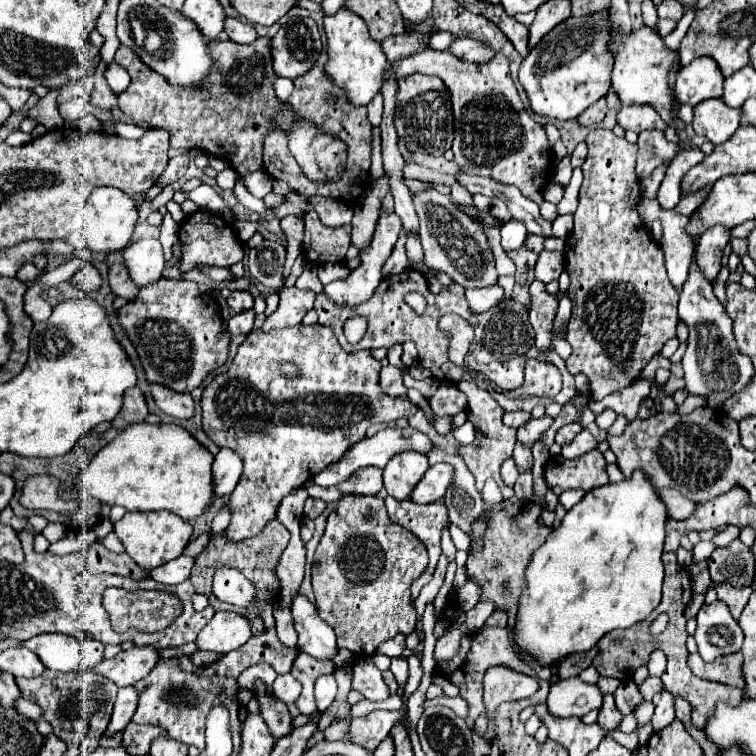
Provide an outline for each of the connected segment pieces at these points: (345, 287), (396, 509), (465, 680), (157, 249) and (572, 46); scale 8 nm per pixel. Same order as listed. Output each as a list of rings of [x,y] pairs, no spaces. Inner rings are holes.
[[[393,212],[393,214],[381,214],[379,220],[377,220],[377,226],[375,226],[375,232],[373,232],[373,238],[369,242],[369,246],[361,252],[361,264],[359,268],[355,268],[345,280],[337,280],[337,282],[331,282],[325,286],[325,294],[335,300],[337,304],[347,304],[347,306],[355,306],[355,304],[361,304],[365,300],[369,300],[375,292],[375,288],[379,286],[383,274],[381,274],[381,268],[383,264],[387,262],[387,258],[391,256],[393,252],[393,246],[399,238],[399,232],[401,232],[401,218]]]
[[[393,496],[385,498],[385,508],[387,508],[387,514],[389,514],[391,522],[397,522],[399,526],[413,532],[425,544],[427,554],[429,554],[429,568],[411,586],[411,594],[413,594],[413,600],[415,600],[419,596],[419,590],[431,580],[435,564],[439,560],[441,530],[449,522],[447,508],[439,502],[433,502],[433,504],[413,504],[409,500],[397,502]]]
[[[485,626],[485,628],[477,630],[475,634],[471,634],[469,650],[459,654],[459,664],[461,664],[461,666],[459,666],[459,672],[449,674],[449,660],[439,662],[435,674],[443,674],[445,678],[449,678],[453,684],[459,686],[459,696],[461,696],[461,698],[467,702],[467,706],[469,706],[469,712],[467,712],[467,716],[465,716],[465,722],[469,724],[469,728],[471,728],[471,724],[475,722],[475,718],[479,718],[481,714],[485,714],[481,694],[483,694],[483,674],[485,674],[487,666],[507,666],[507,668],[511,668],[511,670],[517,668],[521,674],[527,674],[527,676],[537,674],[537,672],[531,670],[531,668],[515,654],[515,650],[511,648],[509,636],[507,636],[507,628],[487,628],[487,626]]]
[[[145,238],[145,240],[133,242],[123,250],[123,256],[131,278],[141,288],[161,278],[161,270],[165,268],[165,258],[163,258],[159,240]]]
[[[609,14],[569,18],[555,26],[521,62],[519,82],[529,96],[531,110],[545,118],[571,120],[603,98],[611,88],[613,56],[609,54]]]

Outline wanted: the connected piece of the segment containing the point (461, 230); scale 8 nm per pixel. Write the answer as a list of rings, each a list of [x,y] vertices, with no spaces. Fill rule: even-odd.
[[[437,190],[417,194],[413,198],[413,204],[421,222],[419,240],[423,244],[425,262],[429,268],[445,272],[453,282],[461,284],[463,288],[485,288],[497,284],[499,274],[495,270],[495,258],[491,246],[487,244],[483,226],[471,220],[465,212],[457,208],[455,202],[451,202],[449,196]]]

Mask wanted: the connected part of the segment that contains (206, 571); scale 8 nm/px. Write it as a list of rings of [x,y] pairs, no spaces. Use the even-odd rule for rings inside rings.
[[[279,520],[269,522],[269,524],[263,528],[261,534],[257,534],[257,536],[253,536],[253,538],[245,538],[245,540],[241,540],[241,542],[233,542],[233,540],[229,540],[225,534],[213,534],[211,542],[207,544],[207,548],[195,558],[195,566],[193,566],[193,570],[191,570],[191,582],[193,582],[193,586],[195,586],[195,590],[197,590],[199,594],[205,594],[205,596],[209,598],[209,604],[211,604],[215,610],[229,610],[229,608],[233,608],[233,606],[223,604],[223,602],[215,602],[215,598],[213,598],[213,594],[211,594],[211,590],[209,590],[215,568],[219,568],[219,566],[237,568],[239,572],[243,572],[243,574],[259,588],[259,592],[265,592],[267,588],[277,588],[277,586],[279,586],[279,580],[277,580],[277,576],[275,576],[275,566],[277,566],[277,562],[279,562],[281,552],[283,552],[285,546],[287,546],[287,542],[289,542],[289,532],[287,532],[287,528],[285,528]]]

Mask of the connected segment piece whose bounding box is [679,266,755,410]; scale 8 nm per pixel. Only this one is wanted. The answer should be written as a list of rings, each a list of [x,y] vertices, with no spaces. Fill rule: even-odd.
[[[691,266],[689,278],[683,286],[681,298],[679,298],[679,318],[687,324],[689,328],[689,338],[687,338],[687,350],[681,360],[685,368],[685,382],[687,390],[693,396],[703,396],[705,406],[719,410],[723,404],[739,394],[753,378],[753,364],[751,358],[741,354],[733,330],[731,330],[731,318],[725,312],[725,306],[717,300],[713,294],[713,286],[701,278],[701,270]]]

